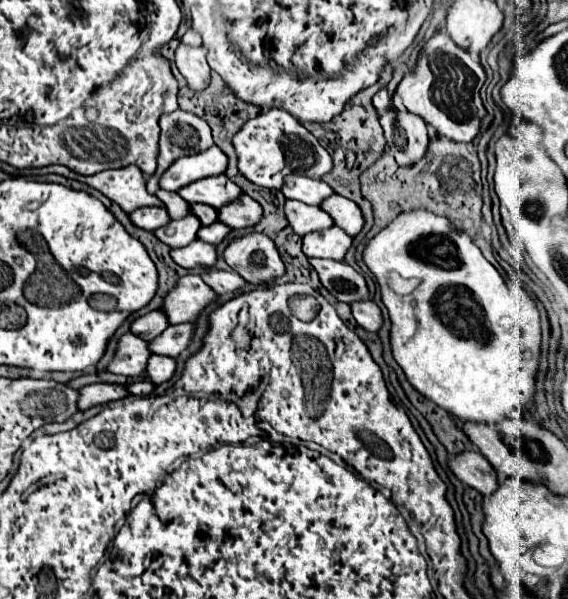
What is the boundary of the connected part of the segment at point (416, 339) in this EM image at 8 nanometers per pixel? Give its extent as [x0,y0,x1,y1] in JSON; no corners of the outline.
[363,210,541,424]

